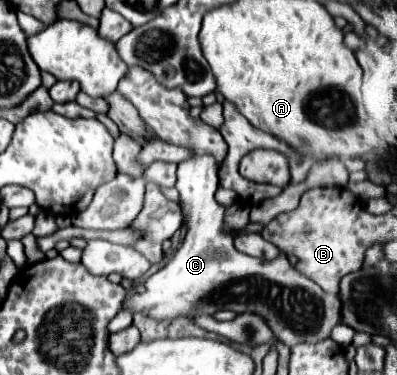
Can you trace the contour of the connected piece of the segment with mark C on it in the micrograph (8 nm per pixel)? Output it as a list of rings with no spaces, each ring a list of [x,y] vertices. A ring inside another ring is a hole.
[[[208,156],[188,158],[178,164],[176,190],[180,192],[180,208],[186,220],[186,238],[174,258],[146,280],[146,290],[136,294],[122,308],[142,312],[146,316],[164,320],[176,316],[214,314],[218,310],[232,310],[236,314],[252,312],[264,318],[276,340],[288,348],[300,342],[322,342],[330,338],[334,326],[342,322],[342,302],[338,294],[324,294],[324,290],[300,274],[284,254],[276,260],[260,260],[240,254],[234,246],[232,234],[222,230],[224,206],[214,200],[218,190],[218,166]]]

